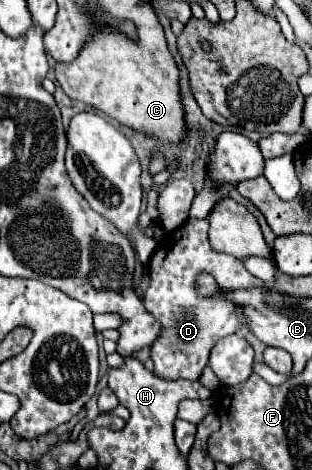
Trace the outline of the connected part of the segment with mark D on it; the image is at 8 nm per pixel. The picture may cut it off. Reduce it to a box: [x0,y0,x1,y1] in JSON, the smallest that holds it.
[144,221,266,381]

